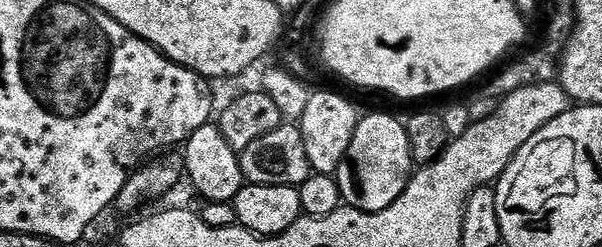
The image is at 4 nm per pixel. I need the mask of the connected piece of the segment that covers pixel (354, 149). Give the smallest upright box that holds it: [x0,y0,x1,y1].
[337,114,412,213]

